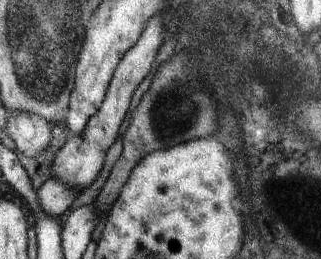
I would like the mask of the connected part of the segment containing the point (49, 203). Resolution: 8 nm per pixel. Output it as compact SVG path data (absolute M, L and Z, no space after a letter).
M52 178L48 179L39 190L40 203L42 203L46 215L54 215L59 218L65 216L74 199L81 193L78 189L68 187L62 181Z

